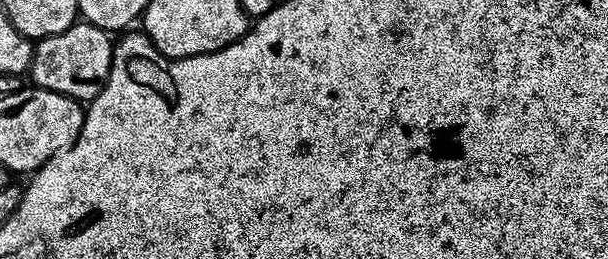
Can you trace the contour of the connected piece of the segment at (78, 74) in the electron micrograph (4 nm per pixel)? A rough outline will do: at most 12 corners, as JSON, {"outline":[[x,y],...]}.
{"outline":[[72,23],[36,40],[32,86],[91,101],[111,73],[114,36]]}

